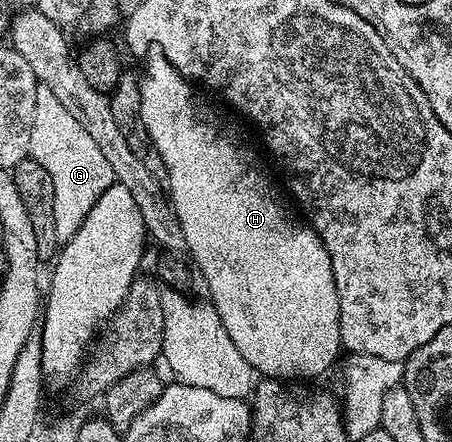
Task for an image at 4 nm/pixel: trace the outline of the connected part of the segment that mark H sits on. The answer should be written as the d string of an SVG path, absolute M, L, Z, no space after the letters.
M159 52L146 57L144 62L145 75L142 73L139 78L141 88L141 119L147 128L149 138L153 142L153 147L159 152L163 174L169 177L169 182L167 181L167 193L169 201L173 204L173 210L177 213L179 224L183 228L185 250L191 259L192 265L195 267L196 273L200 277L201 274L205 277L205 286L209 289L209 294L207 294L208 301L212 302L216 308L219 320L223 320L223 328L227 328L227 336L231 336L231 340L235 340L235 348L239 348L239 352L243 352L243 360L247 360L247 364L251 369L265 378L313 380L309 378L317 378L320 374L327 373L332 368L333 361L337 358L337 353L342 353L343 347L341 344L341 333L339 332L339 296L335 288L335 276L333 275L331 256L327 256L327 248L323 244L323 240L313 231L312 226L302 221L292 209L289 211L273 195L273 186L265 179L265 174L261 171L260 160L245 147L244 140L207 103L201 102L200 96L193 91L196 90L194 83L190 82L187 78L182 78L179 71Z

